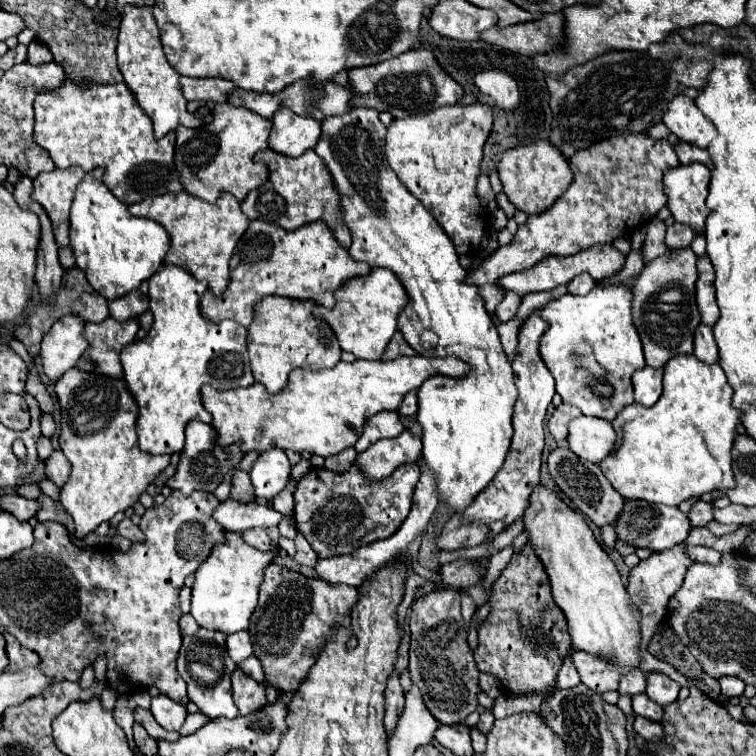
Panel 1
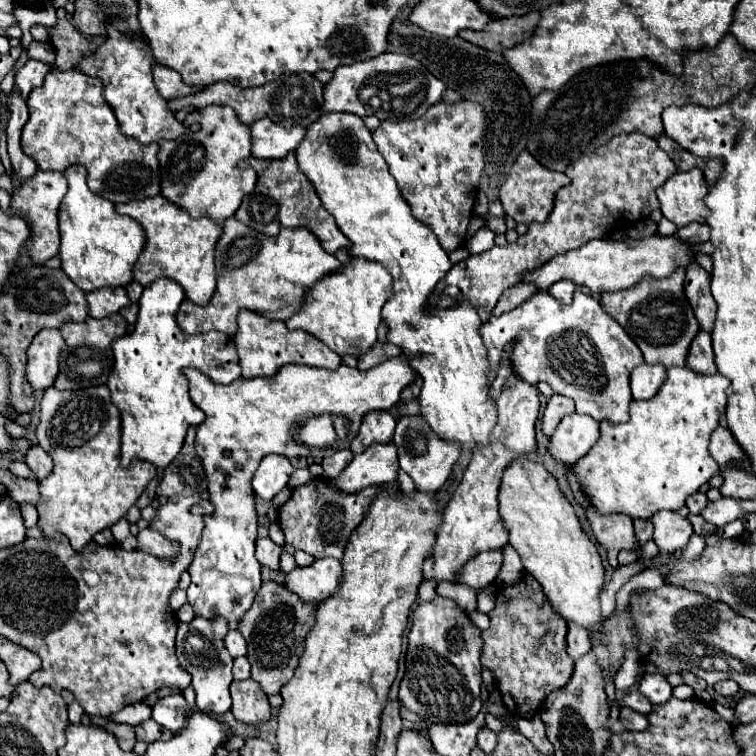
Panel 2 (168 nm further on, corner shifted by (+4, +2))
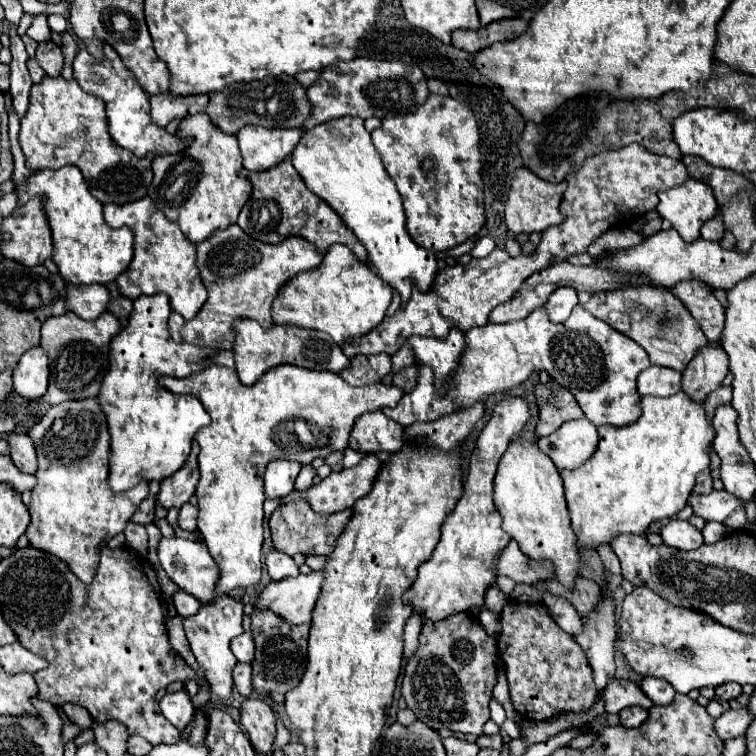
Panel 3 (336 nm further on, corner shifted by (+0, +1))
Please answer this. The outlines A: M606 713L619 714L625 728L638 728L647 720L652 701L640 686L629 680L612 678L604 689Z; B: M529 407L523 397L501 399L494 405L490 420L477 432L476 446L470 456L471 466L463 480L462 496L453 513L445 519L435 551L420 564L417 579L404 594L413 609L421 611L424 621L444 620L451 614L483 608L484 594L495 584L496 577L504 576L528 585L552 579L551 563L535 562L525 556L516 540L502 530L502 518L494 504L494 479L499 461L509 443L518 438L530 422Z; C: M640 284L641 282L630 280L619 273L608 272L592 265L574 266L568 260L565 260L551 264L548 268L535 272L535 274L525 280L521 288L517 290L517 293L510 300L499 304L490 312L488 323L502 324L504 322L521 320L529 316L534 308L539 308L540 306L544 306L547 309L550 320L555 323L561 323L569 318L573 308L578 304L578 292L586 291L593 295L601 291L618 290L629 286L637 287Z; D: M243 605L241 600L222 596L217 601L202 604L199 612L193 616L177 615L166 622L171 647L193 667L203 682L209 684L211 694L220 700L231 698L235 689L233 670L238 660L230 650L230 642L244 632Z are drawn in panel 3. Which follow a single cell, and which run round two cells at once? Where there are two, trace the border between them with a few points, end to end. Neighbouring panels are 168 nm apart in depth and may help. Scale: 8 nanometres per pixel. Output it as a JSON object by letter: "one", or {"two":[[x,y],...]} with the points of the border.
{"A":{"two":[[647,711],[639,705],[630,705],[618,713]]},"B":{"two":[[511,539],[495,556],[494,562],[491,565],[491,570],[495,577]]},"C":{"two":[[577,292],[568,285],[561,285],[548,297],[544,305]]},"D":{"two":[[185,617],[182,623],[183,631],[190,647],[190,652],[203,675],[203,679]]}}

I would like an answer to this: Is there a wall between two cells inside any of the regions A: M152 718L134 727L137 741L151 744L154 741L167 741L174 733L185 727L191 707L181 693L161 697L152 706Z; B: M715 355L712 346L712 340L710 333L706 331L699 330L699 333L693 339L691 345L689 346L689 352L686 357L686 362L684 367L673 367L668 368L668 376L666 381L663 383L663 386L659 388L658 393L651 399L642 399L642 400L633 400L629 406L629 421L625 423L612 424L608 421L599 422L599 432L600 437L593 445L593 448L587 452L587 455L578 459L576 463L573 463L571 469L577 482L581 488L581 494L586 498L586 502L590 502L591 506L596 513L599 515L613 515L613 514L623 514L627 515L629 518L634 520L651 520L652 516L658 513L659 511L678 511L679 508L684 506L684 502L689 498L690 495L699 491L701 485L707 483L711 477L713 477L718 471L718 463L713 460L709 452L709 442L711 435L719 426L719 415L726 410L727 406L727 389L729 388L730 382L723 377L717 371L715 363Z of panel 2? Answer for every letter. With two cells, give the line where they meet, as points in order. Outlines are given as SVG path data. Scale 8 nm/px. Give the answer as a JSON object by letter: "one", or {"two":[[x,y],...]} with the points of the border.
{"A":{"two":[[151,718],[162,726],[173,733]]},"B":{"two":[[684,366],[698,374],[717,373]]}}

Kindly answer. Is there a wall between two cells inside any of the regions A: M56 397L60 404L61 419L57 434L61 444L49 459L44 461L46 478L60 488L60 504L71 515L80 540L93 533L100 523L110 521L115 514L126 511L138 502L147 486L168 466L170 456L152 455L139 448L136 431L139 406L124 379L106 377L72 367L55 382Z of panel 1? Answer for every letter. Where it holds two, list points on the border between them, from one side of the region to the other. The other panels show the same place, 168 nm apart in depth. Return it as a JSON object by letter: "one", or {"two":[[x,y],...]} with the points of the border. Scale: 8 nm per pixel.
{"A":{"two":[[62,449],[71,468],[68,479],[60,488]]}}

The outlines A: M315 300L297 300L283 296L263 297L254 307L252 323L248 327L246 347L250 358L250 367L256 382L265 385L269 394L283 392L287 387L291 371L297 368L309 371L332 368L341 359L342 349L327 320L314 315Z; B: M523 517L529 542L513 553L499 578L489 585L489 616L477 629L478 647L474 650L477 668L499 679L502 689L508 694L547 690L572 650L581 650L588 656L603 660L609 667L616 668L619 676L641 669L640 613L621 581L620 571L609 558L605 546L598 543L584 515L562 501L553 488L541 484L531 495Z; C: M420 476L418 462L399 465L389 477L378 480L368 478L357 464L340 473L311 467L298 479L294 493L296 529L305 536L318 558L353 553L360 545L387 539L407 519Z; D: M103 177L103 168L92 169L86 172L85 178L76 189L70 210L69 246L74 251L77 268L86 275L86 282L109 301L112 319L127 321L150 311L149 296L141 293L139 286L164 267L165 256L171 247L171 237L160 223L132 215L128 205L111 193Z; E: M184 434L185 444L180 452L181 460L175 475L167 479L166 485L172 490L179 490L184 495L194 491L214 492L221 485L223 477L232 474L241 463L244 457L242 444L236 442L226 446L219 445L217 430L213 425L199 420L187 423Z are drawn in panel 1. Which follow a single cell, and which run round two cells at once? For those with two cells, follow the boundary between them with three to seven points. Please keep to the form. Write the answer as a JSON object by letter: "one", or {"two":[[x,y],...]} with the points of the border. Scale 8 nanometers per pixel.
{"A":"one","B":{"two":[[529,541],[544,566],[550,583],[552,597],[564,614],[571,645],[574,649]]},"C":"one","D":{"two":[[138,289],[135,288],[125,295],[109,301]]},"E":"one"}

